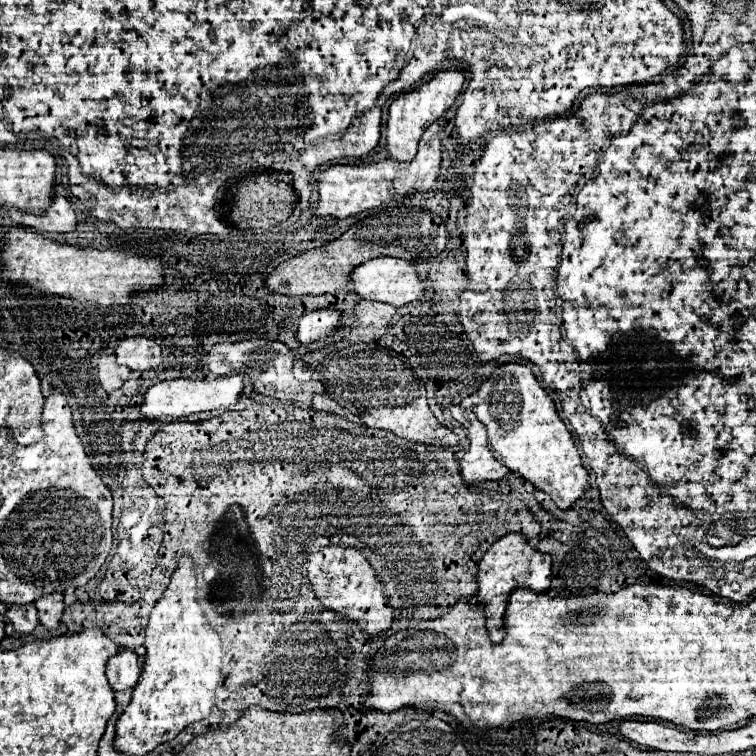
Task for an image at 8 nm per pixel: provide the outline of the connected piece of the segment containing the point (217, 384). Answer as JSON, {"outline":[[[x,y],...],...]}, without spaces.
{"outline":[[[223,376],[215,380],[167,380],[151,386],[145,394],[145,402],[141,406],[141,412],[145,418],[159,418],[159,416],[171,416],[171,418],[183,418],[195,412],[205,412],[205,410],[217,410],[217,408],[227,408],[237,404],[237,398],[243,392],[243,380],[237,380],[237,376]]]}

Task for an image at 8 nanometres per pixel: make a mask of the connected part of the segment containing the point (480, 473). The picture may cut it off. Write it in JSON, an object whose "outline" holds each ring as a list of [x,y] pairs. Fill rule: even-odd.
{"outline":[[[453,406],[451,416],[459,422],[461,428],[465,428],[467,438],[467,448],[463,452],[463,458],[459,460],[463,480],[467,484],[477,484],[503,478],[509,470],[495,460],[487,442],[487,432],[483,424],[473,416],[473,412],[461,406]]]}

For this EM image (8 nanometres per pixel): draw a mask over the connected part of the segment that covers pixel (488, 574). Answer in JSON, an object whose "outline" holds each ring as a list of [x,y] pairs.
{"outline":[[[507,534],[499,542],[495,542],[489,548],[489,552],[485,552],[485,556],[481,558],[477,570],[477,584],[477,602],[485,608],[489,638],[493,644],[499,644],[505,638],[503,616],[511,592],[517,588],[531,588],[537,594],[547,592],[551,584],[551,556],[531,548],[521,534]]]}

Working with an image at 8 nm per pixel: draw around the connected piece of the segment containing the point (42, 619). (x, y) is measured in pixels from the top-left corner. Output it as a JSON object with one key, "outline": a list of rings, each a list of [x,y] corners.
{"outline":[[[51,594],[51,596],[43,596],[43,600],[35,602],[35,608],[39,612],[39,622],[41,626],[45,626],[47,630],[55,630],[61,622],[61,614],[65,610],[63,604],[63,594]]]}

